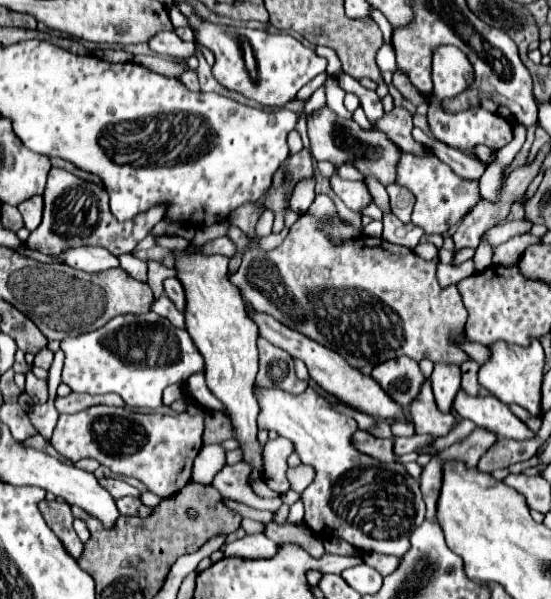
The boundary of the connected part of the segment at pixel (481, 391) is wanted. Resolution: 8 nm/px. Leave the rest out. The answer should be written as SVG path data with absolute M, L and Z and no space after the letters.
M468 359L468 361L464 361L464 363L460 365L460 369L462 369L462 389L464 389L464 391L468 391L472 396L490 395L490 391L484 389L484 387L478 383L478 369L480 369L480 365L478 365L476 361Z

